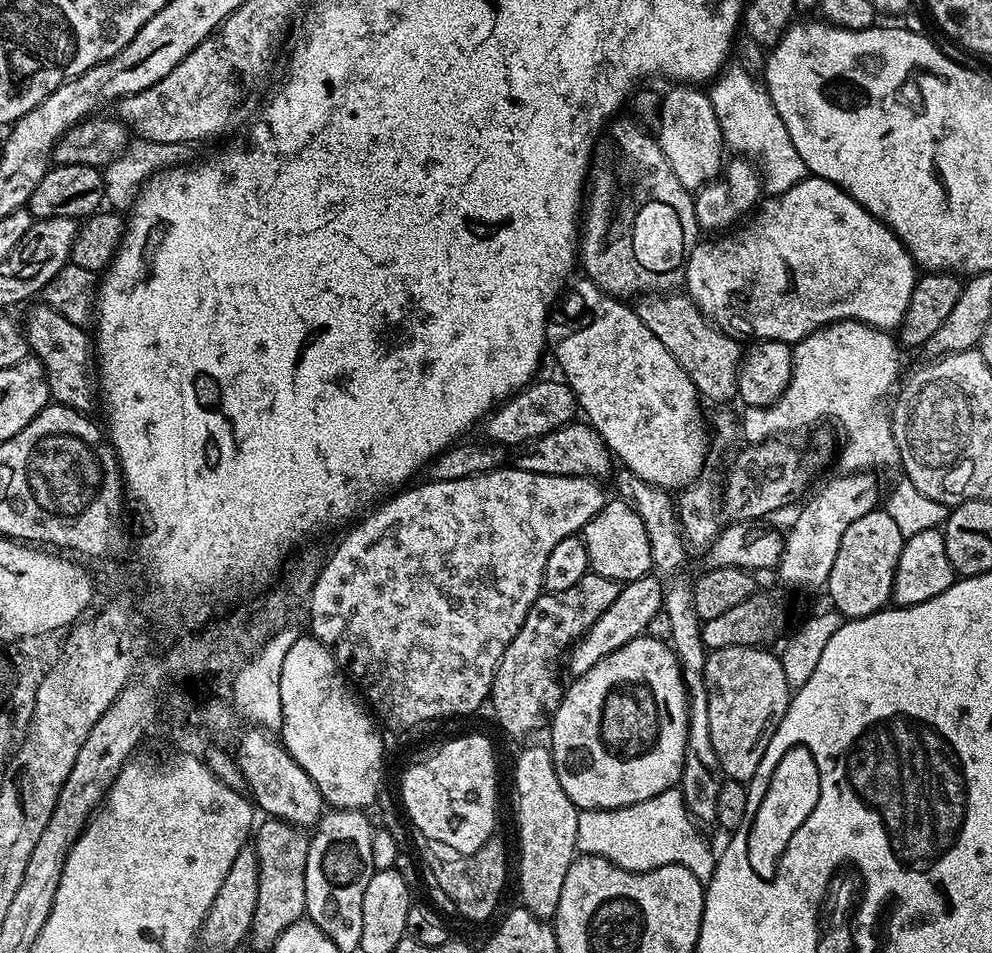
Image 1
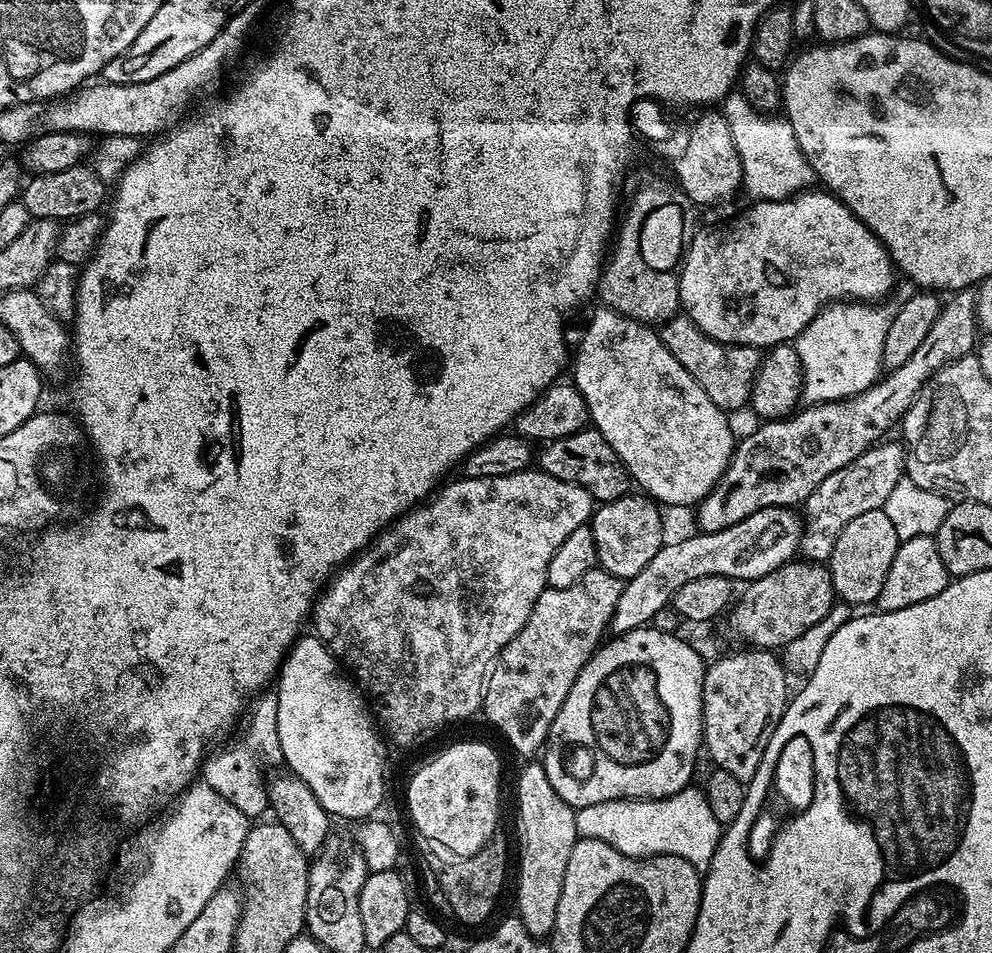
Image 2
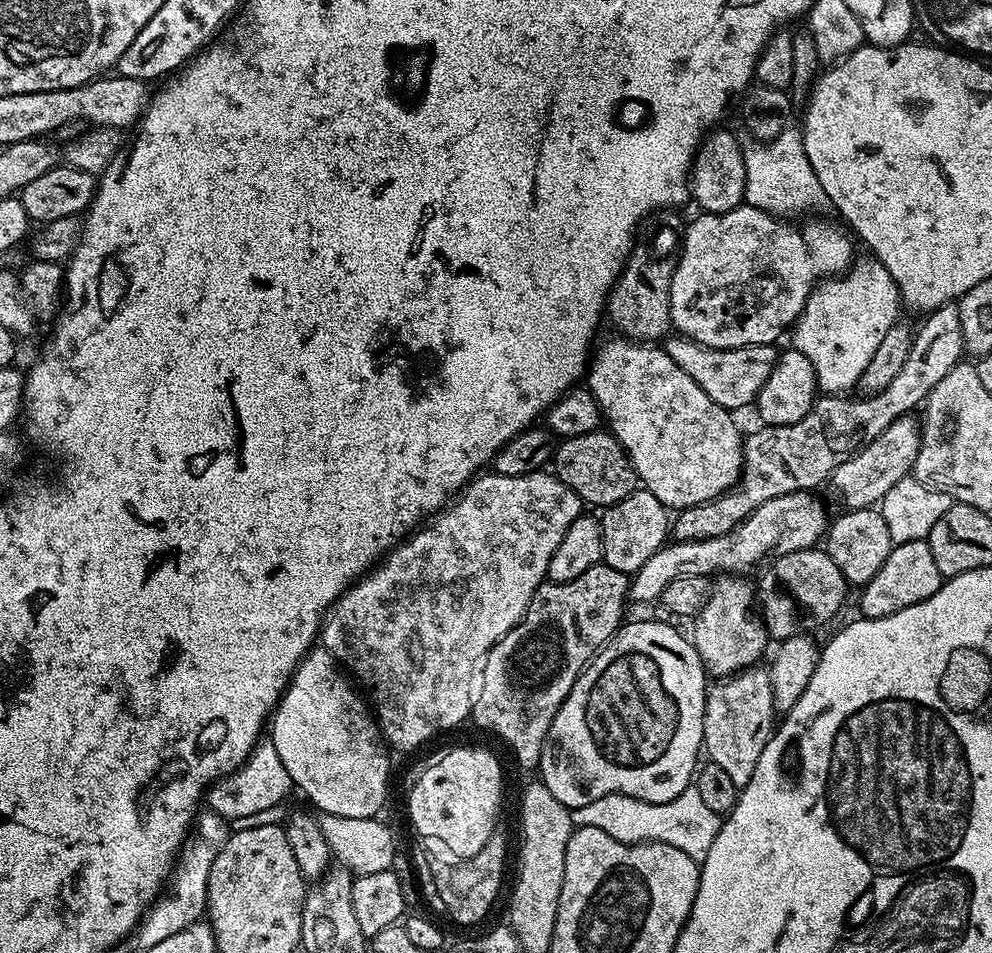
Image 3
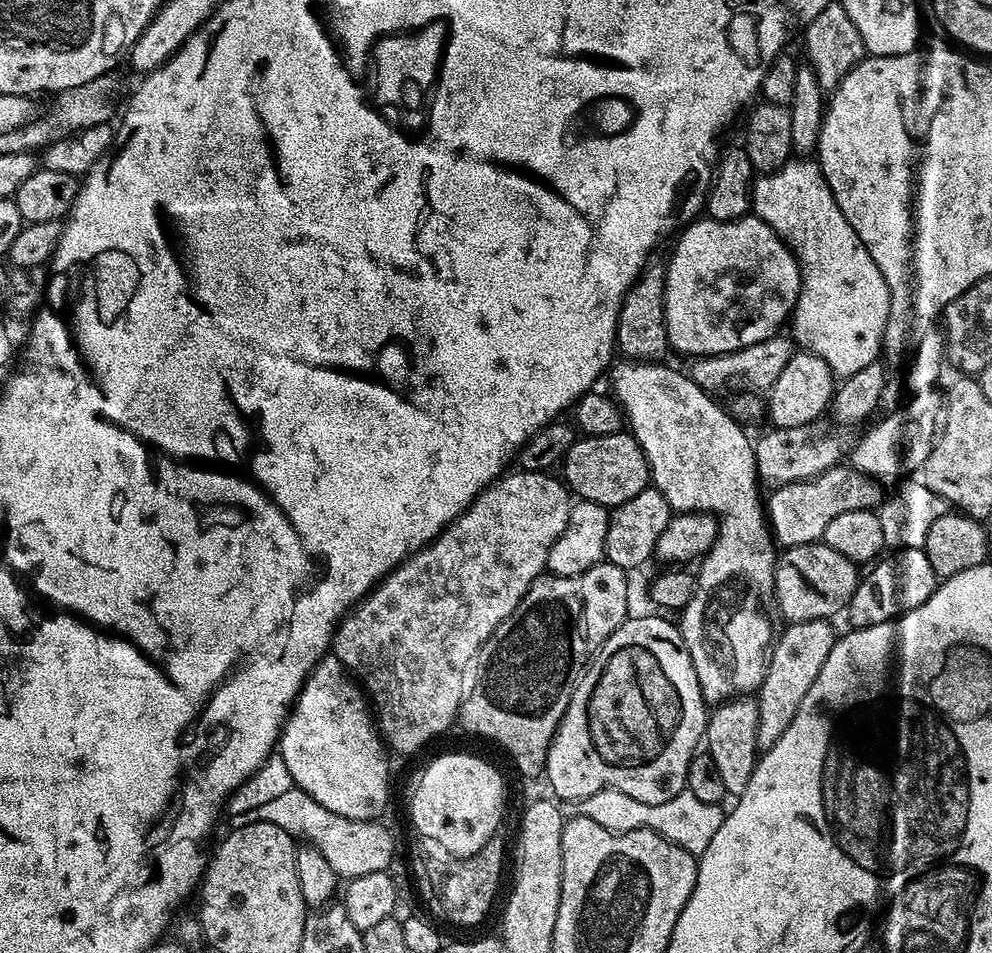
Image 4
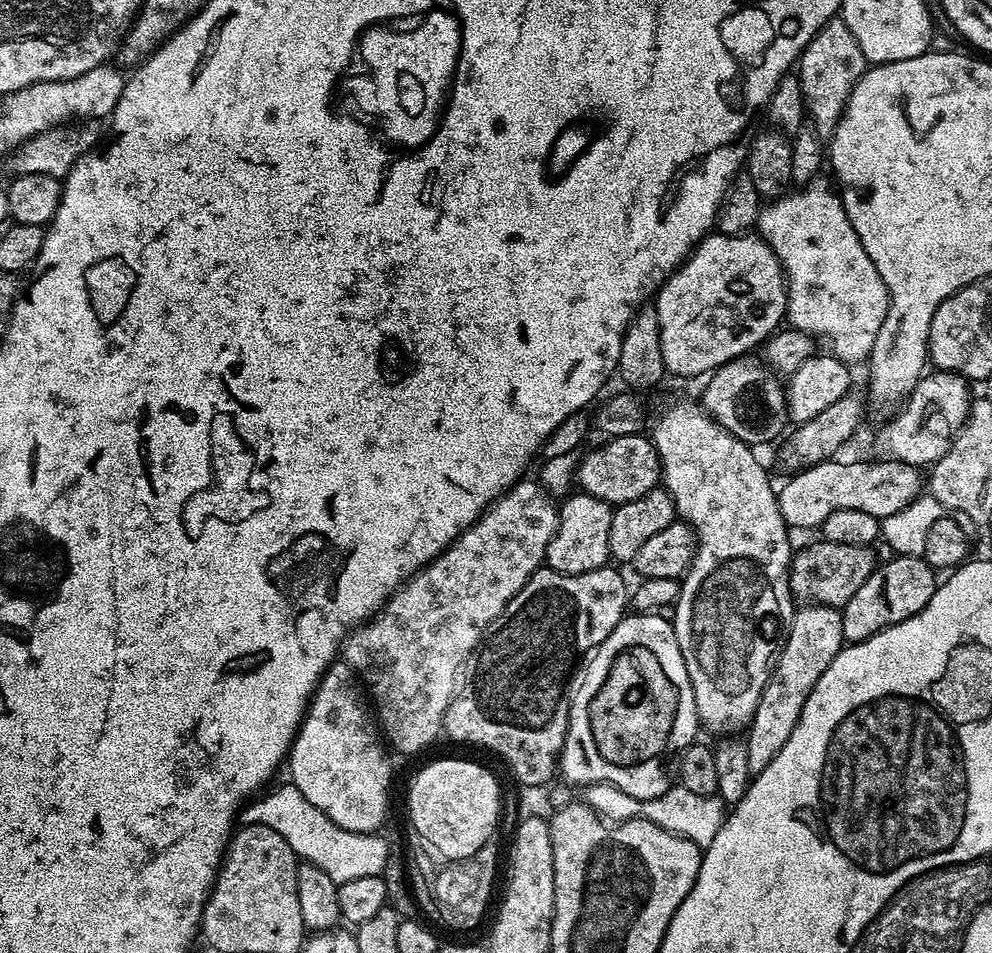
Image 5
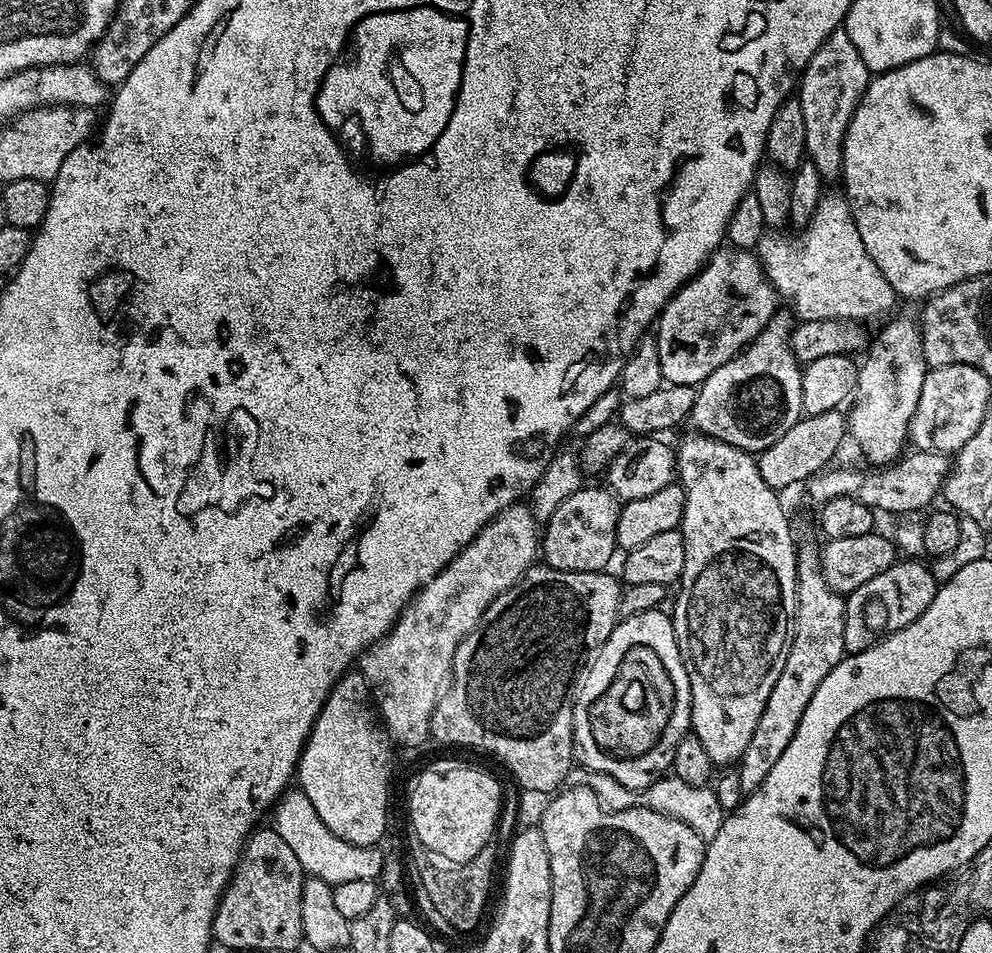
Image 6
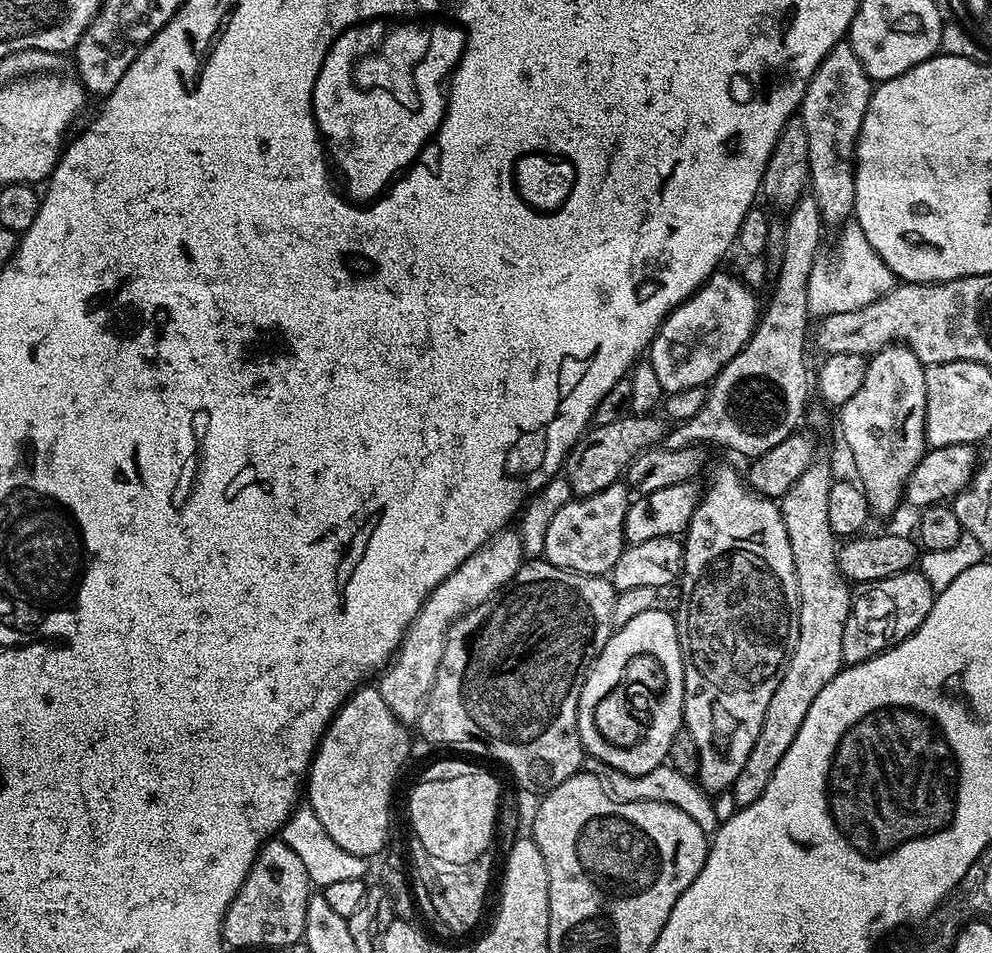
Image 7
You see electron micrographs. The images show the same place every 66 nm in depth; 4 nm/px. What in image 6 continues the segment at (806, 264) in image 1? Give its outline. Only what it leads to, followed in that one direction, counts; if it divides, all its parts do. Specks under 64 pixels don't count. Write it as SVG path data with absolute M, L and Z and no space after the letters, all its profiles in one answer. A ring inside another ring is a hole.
M731 246L717 248L699 274L683 284L668 299L658 317L658 327L654 335L665 381L672 386L701 385L714 370L743 351L770 322L771 316L778 309L776 300L778 301L778 293L768 281L764 265L751 251Z

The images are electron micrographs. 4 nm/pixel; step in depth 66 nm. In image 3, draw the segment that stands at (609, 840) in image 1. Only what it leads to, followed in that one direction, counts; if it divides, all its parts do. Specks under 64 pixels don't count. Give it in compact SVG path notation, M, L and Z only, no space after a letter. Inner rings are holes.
M689 786L678 798L661 804L642 802L638 798L630 798L622 794L606 794L606 798L598 798L586 806L571 809L572 822L576 828L594 826L598 830L606 830L610 838L623 844L646 844L657 840L670 846L678 846L690 858L703 862L706 854L710 854L710 846L714 846L714 838L718 834L722 817L714 814L714 810L706 810L702 797L694 786Z

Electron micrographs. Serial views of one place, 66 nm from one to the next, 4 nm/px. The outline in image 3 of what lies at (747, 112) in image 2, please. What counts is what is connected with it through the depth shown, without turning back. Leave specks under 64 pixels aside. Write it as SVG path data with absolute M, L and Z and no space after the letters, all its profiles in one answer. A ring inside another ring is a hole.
M788 127L782 134L767 142L749 143L744 150L746 162L746 190L744 203L766 210L771 216L796 218L811 208L825 207L828 204L826 194L822 190L822 182L818 182L818 174L814 174L814 166L810 166L810 158L806 158L804 142L795 127Z

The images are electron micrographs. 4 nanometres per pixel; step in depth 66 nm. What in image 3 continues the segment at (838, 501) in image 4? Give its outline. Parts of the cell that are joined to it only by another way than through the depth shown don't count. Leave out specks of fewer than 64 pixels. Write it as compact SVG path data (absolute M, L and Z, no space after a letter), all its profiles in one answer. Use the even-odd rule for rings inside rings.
M811 491L770 498L770 502L762 502L762 506L755 508L738 527L718 538L665 543L631 577L631 599L659 601L662 590L674 582L674 578L690 574L709 578L717 574L748 574L755 564L762 563L767 556L777 558L819 545L829 523L830 516L824 513L823 502Z

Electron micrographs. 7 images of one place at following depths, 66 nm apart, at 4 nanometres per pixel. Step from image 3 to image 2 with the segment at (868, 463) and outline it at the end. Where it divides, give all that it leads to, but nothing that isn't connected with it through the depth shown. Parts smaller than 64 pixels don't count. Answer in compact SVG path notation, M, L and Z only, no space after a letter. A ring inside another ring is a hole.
M888 442L873 444L861 456L842 466L842 470L834 470L834 474L822 481L814 490L814 494L810 494L810 498L804 501L799 555L805 561L828 561L838 534L842 534L842 530L851 520L866 514L866 510L883 508L890 492L906 472L906 449L903 443L884 443Z

